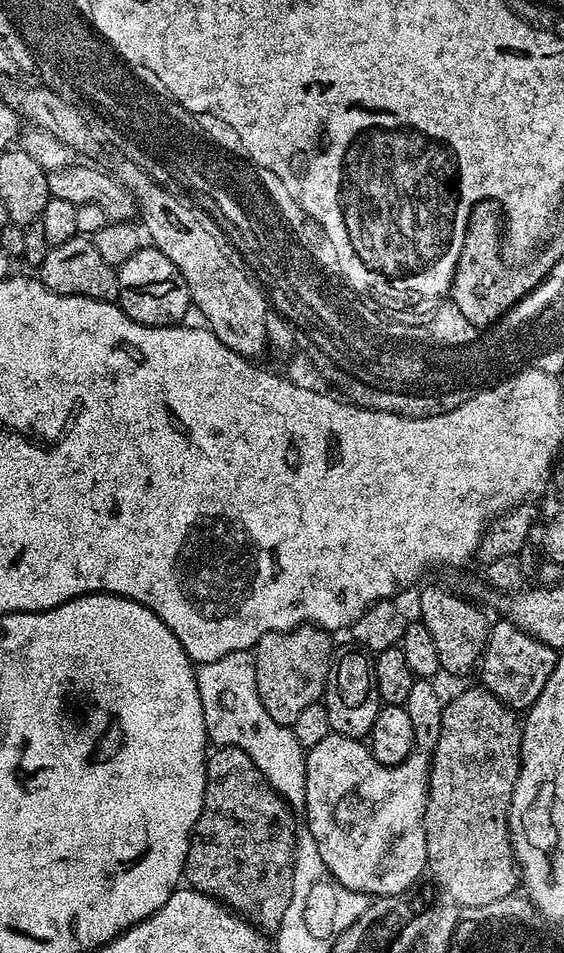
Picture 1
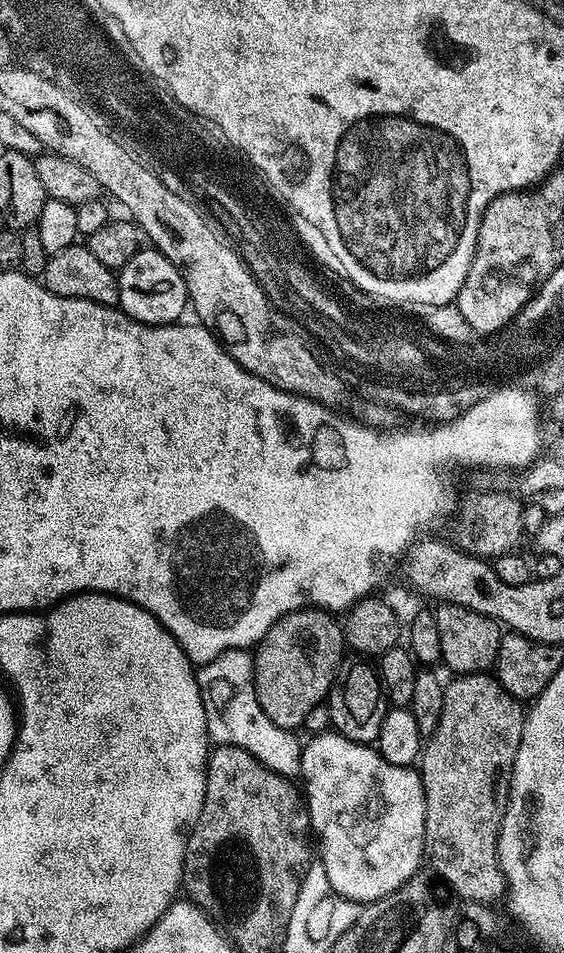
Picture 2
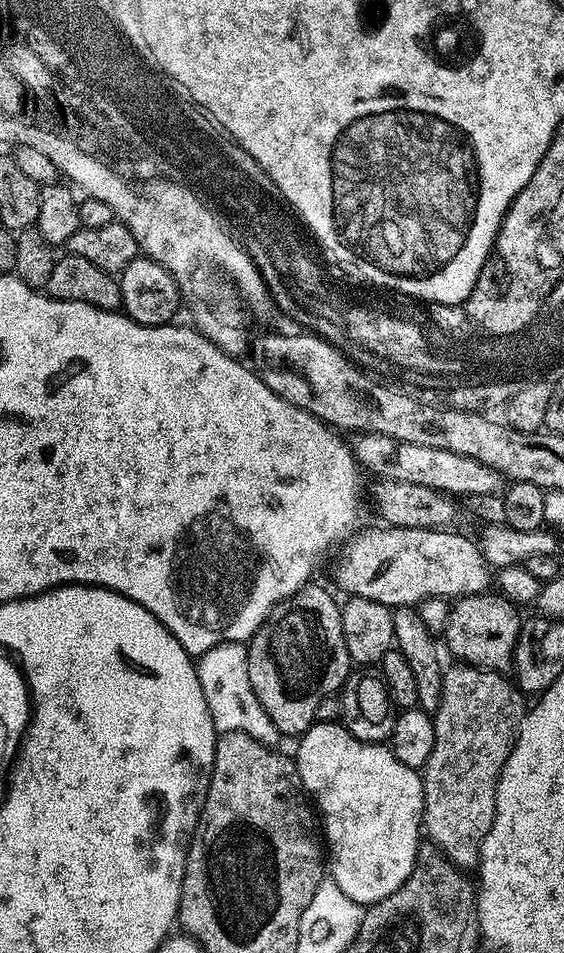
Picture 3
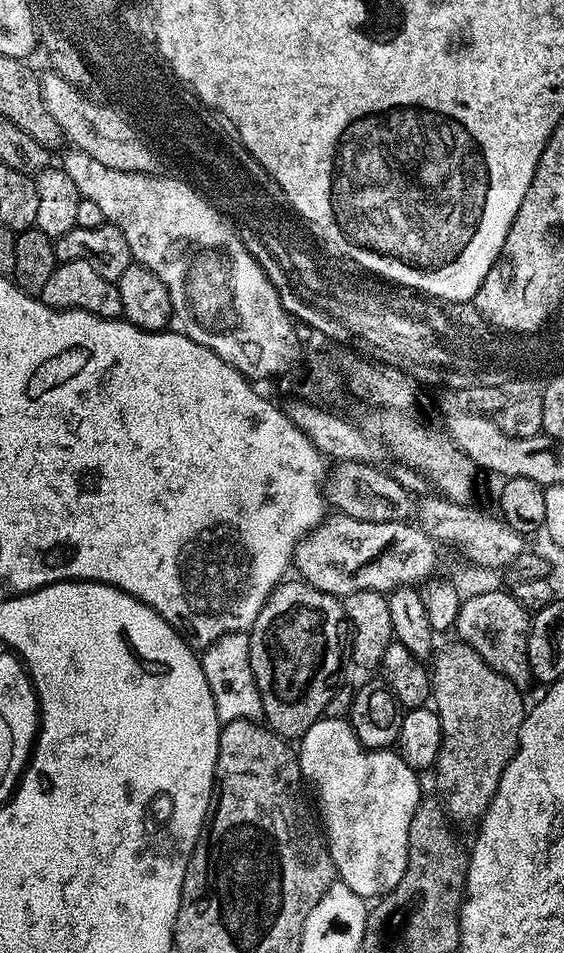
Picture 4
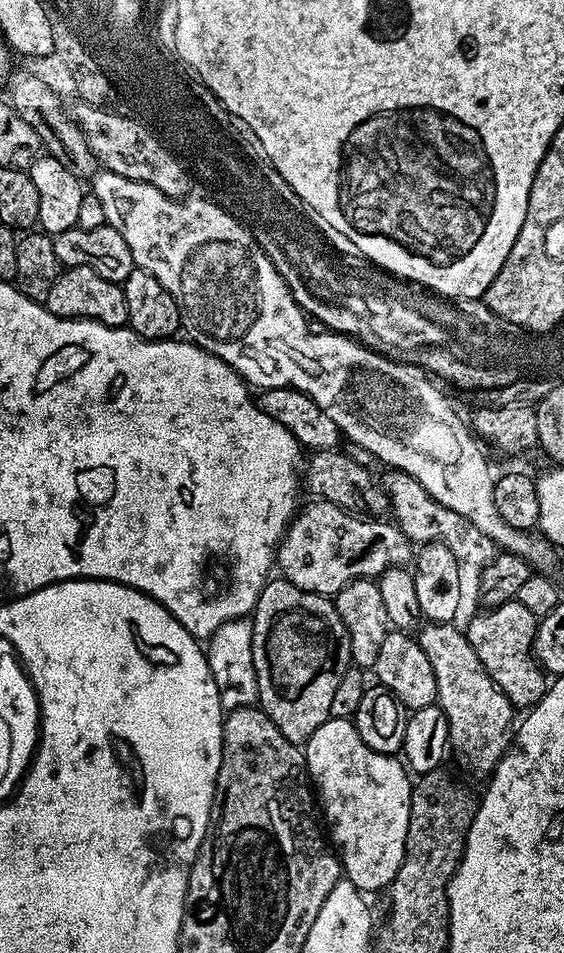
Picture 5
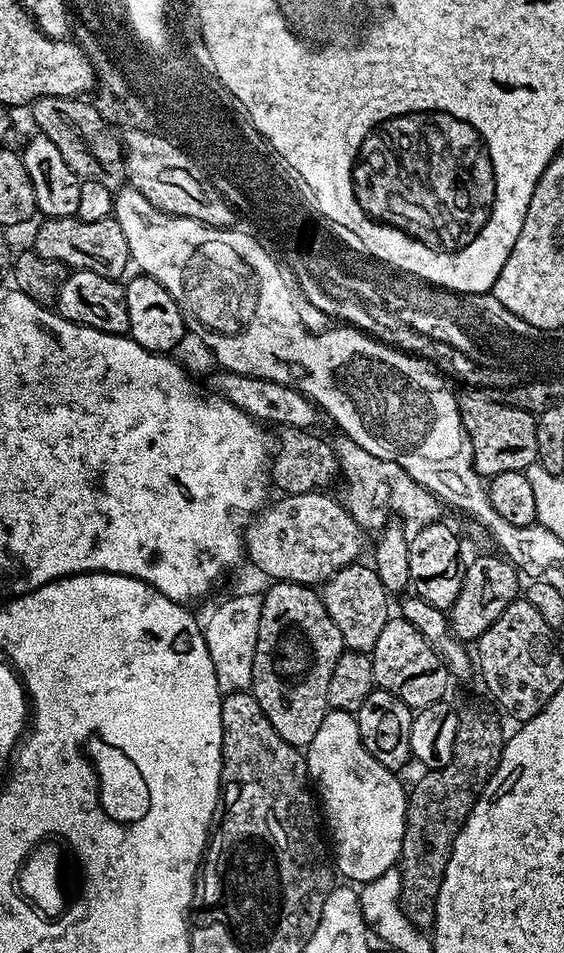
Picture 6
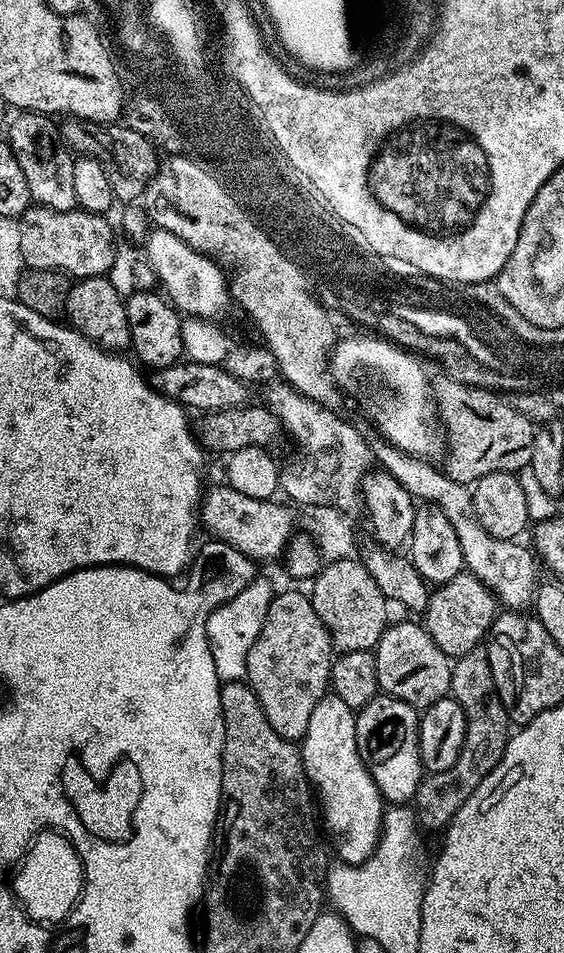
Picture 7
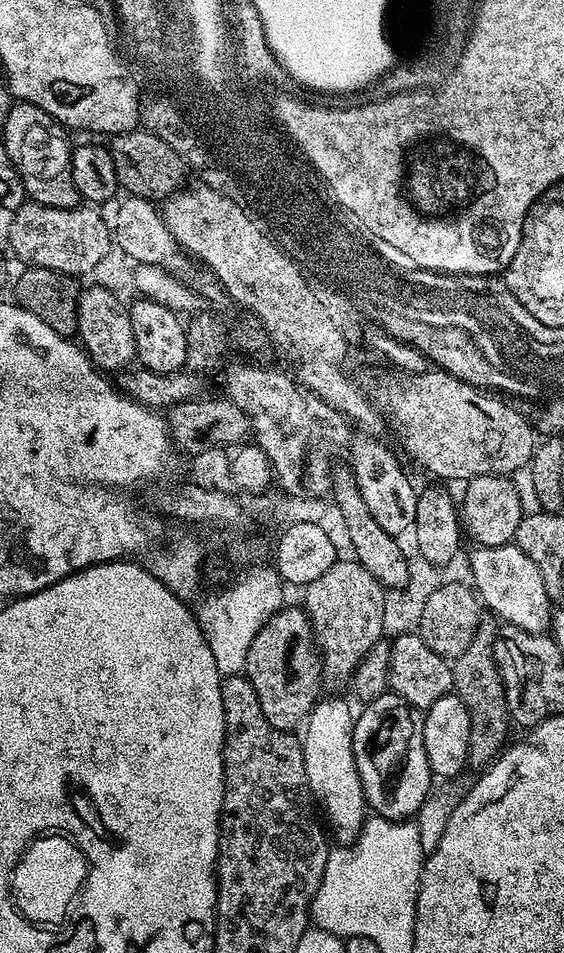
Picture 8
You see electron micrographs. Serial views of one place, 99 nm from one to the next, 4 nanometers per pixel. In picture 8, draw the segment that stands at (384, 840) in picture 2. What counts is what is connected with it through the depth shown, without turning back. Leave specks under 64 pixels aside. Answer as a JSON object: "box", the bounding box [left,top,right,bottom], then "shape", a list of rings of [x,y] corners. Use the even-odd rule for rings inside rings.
{"box":[302,698,366,846],"shape":[[[324,698],[312,707],[302,728],[306,782],[312,791],[313,801],[318,802],[323,815],[324,812],[328,815],[331,835],[334,840],[336,835],[335,843],[340,846],[348,846],[355,841],[366,819],[366,801],[352,745],[353,723],[354,712],[348,709],[346,701]]]}

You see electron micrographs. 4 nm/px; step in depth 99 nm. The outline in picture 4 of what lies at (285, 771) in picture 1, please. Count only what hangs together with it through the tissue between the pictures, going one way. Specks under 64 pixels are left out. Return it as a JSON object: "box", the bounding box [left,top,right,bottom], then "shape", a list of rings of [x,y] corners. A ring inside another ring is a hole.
{"box":[200,631,264,724],"shape":[[[247,631],[222,634],[208,648],[203,649],[200,665],[210,682],[210,694],[214,694],[214,710],[224,724],[235,720],[264,720],[262,698],[254,682],[254,670],[250,670],[250,635]]]}

